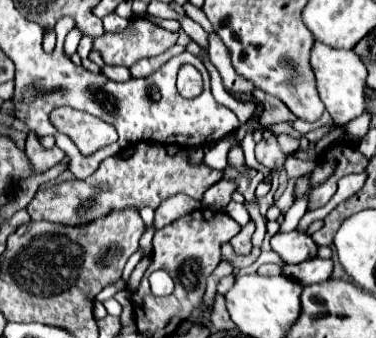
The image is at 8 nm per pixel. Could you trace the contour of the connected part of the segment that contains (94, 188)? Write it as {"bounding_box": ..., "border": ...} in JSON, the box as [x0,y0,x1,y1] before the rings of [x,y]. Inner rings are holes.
{"bounding_box":[29,143,223,225],"border":[[[139,143],[135,147],[135,155],[131,159],[121,159],[121,157],[111,157],[111,159],[105,159],[99,167],[99,171],[95,171],[95,175],[91,175],[89,179],[85,181],[63,181],[63,183],[57,183],[55,187],[51,189],[39,189],[37,195],[33,197],[33,201],[29,203],[29,215],[33,221],[39,221],[39,219],[47,219],[47,221],[53,221],[53,223],[67,223],[67,225],[79,225],[79,223],[89,223],[91,219],[95,219],[95,215],[99,215],[99,207],[115,207],[115,209],[121,209],[121,207],[159,207],[159,203],[167,197],[173,197],[177,193],[185,193],[197,201],[203,199],[205,191],[215,185],[217,181],[223,179],[223,171],[217,171],[217,169],[211,169],[207,167],[205,163],[199,163],[199,165],[193,165],[189,163],[189,153],[187,149],[179,149],[179,153],[175,155],[167,155],[165,147],[163,145],[157,145],[157,143]]]}

